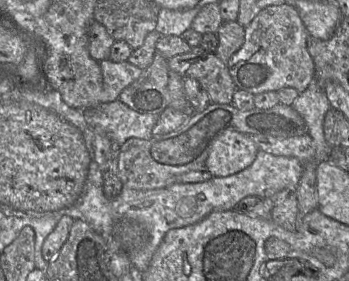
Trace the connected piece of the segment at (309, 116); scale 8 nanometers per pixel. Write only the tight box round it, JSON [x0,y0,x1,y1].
[291,76,332,161]

